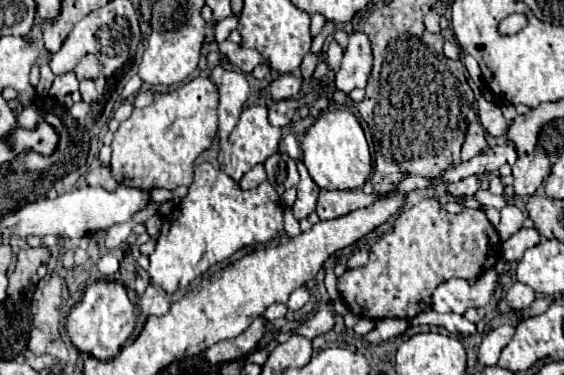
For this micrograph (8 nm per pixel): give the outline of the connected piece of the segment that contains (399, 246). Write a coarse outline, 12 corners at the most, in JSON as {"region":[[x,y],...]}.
{"region":[[437,199],[399,213],[369,263],[345,271],[347,307],[413,319],[437,285],[501,257],[481,209]]}

